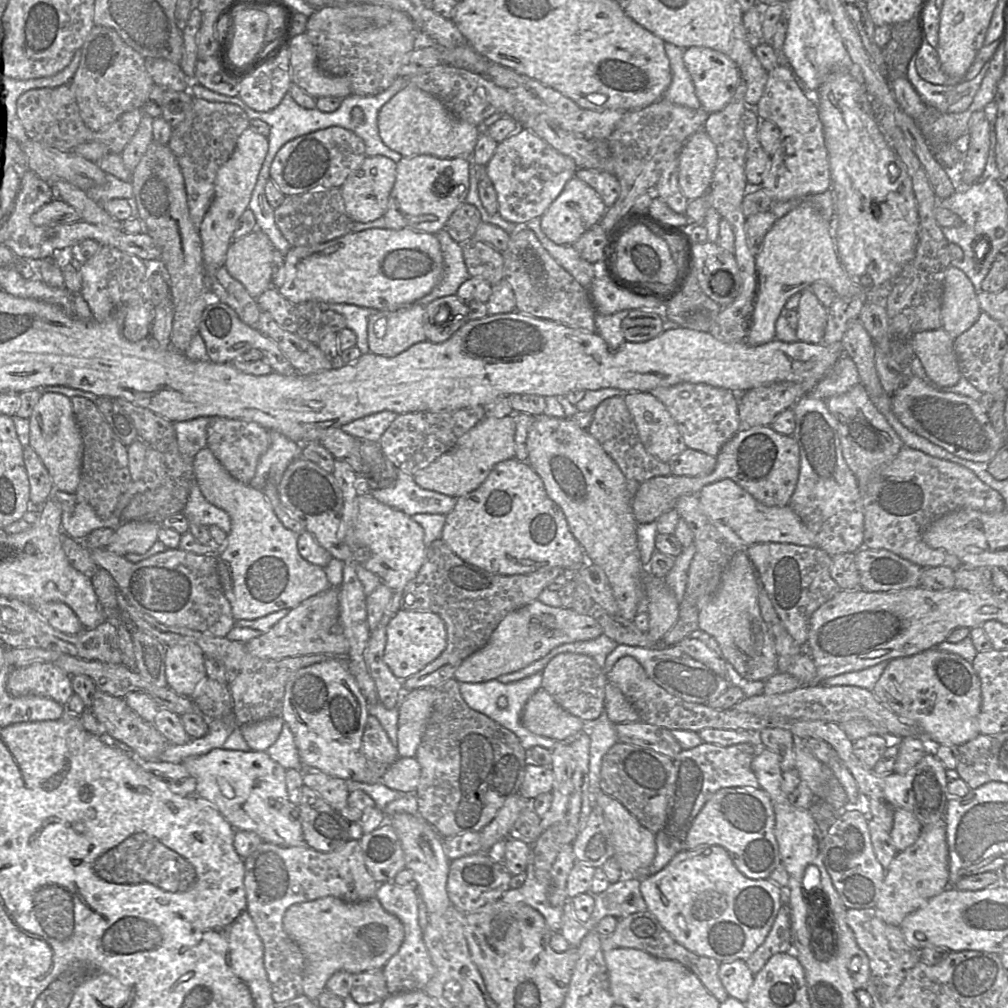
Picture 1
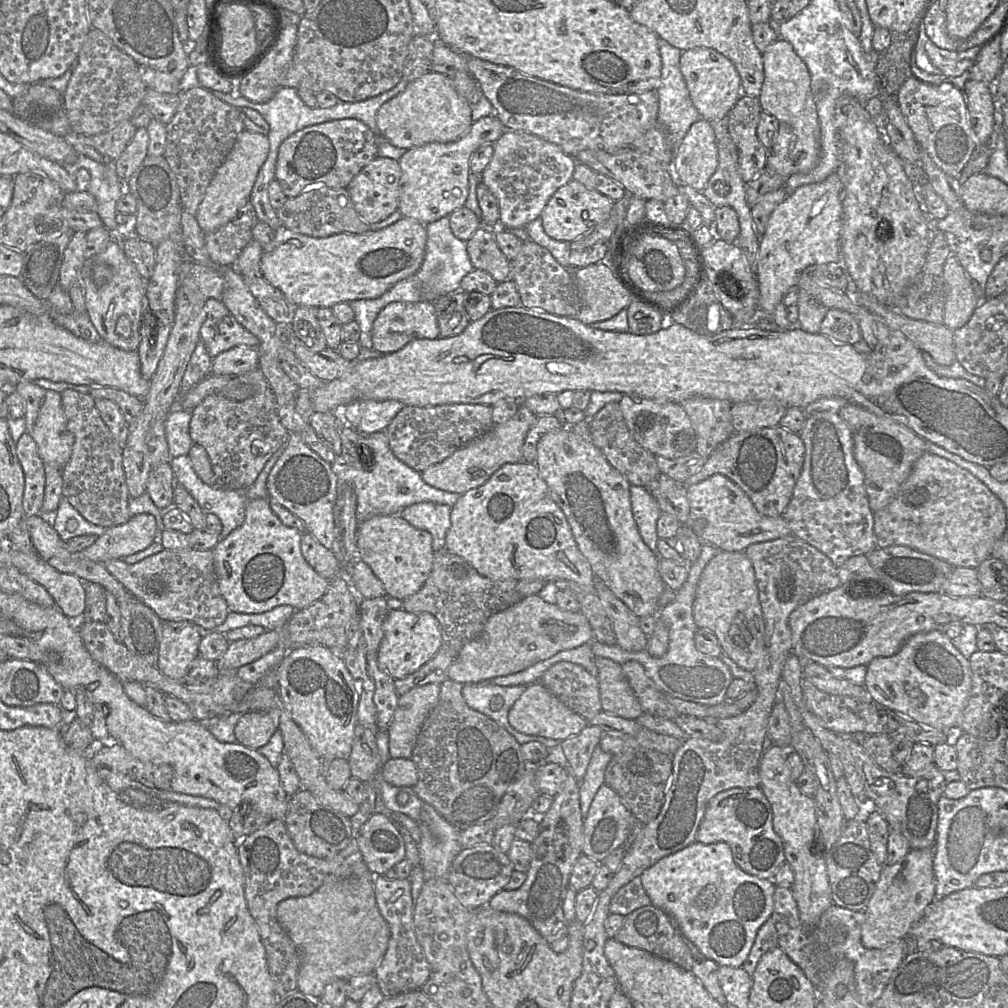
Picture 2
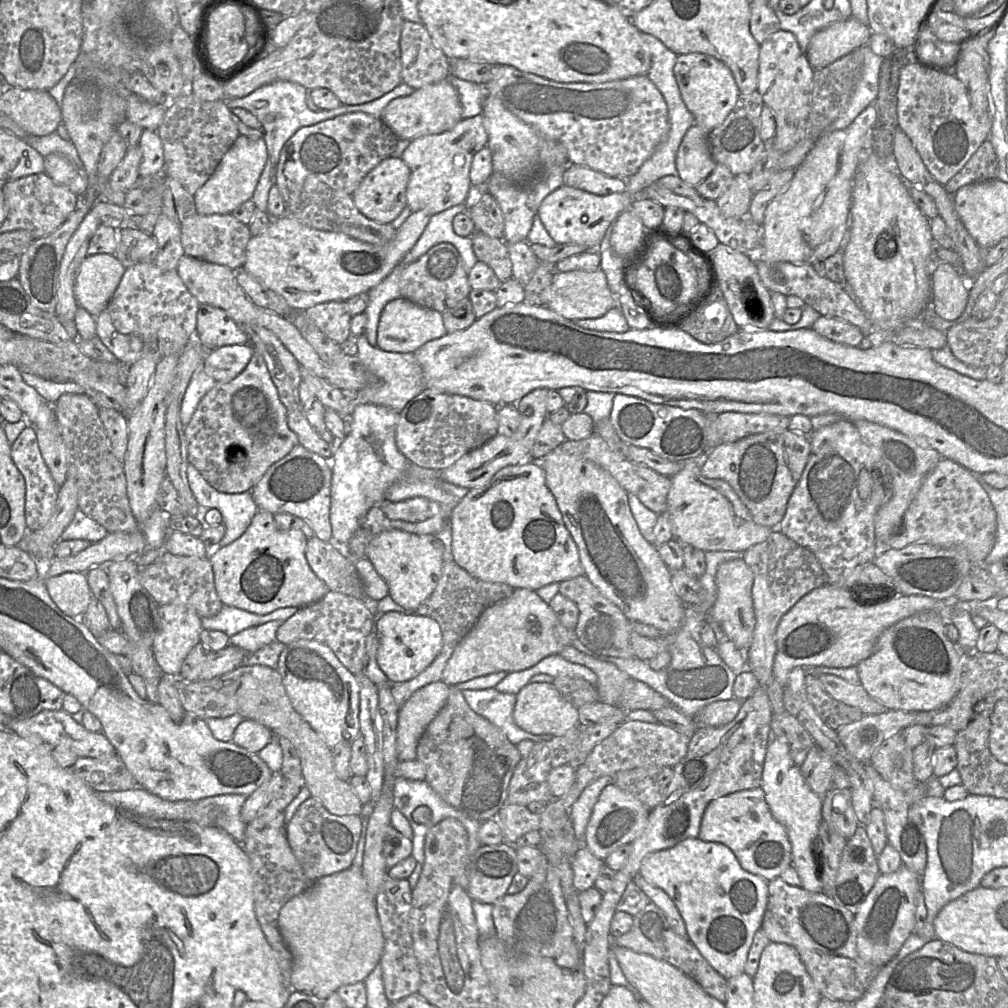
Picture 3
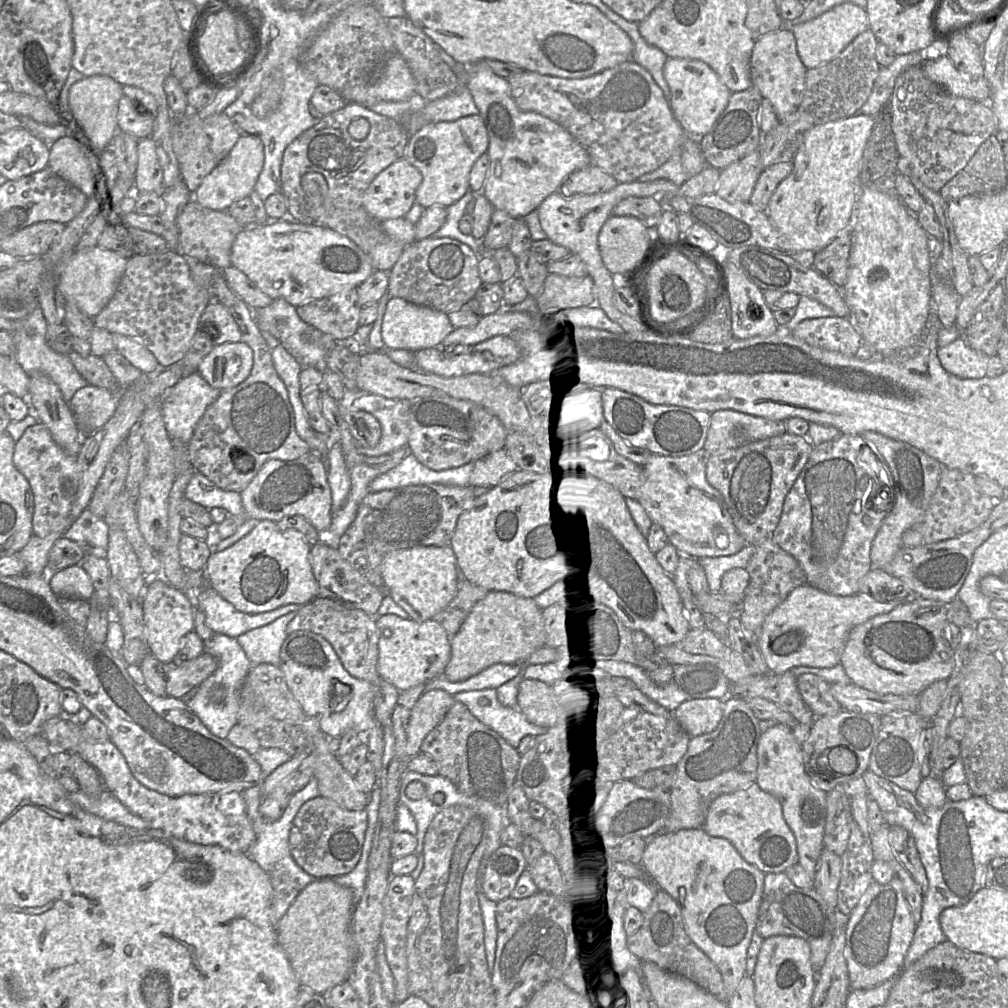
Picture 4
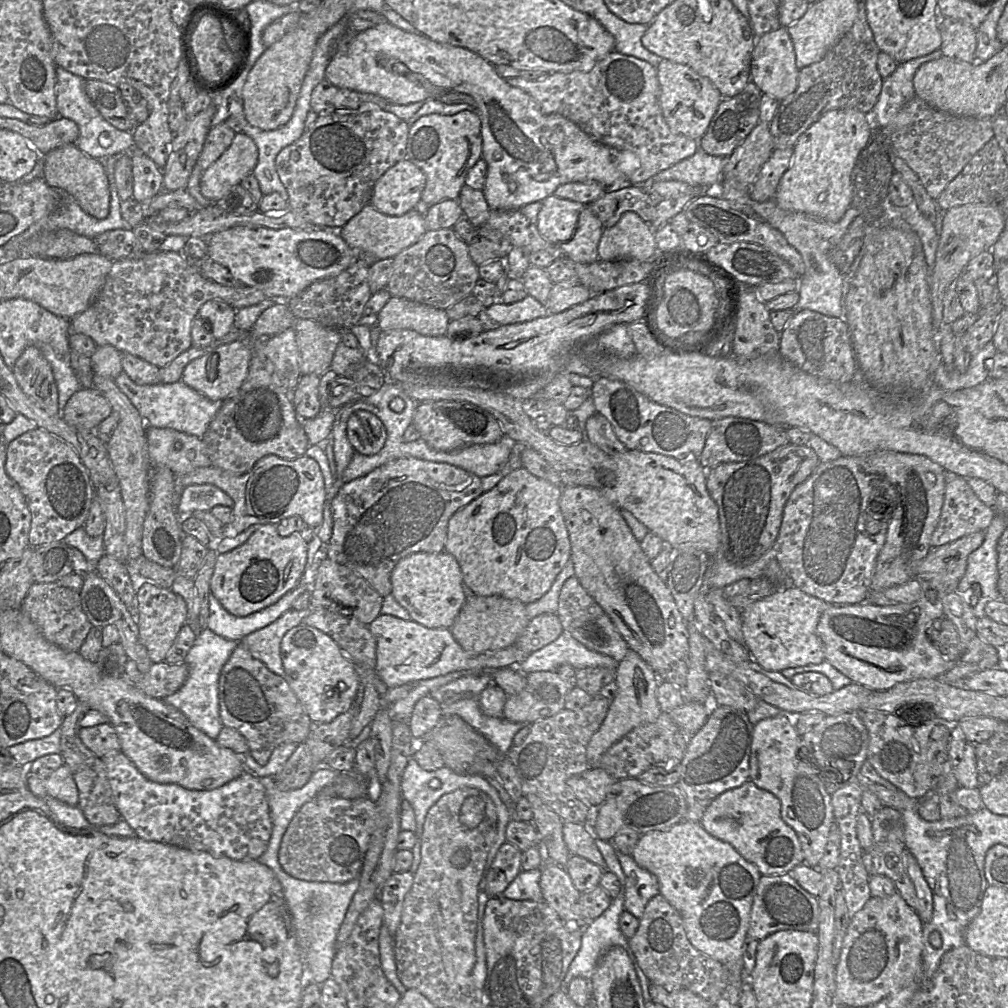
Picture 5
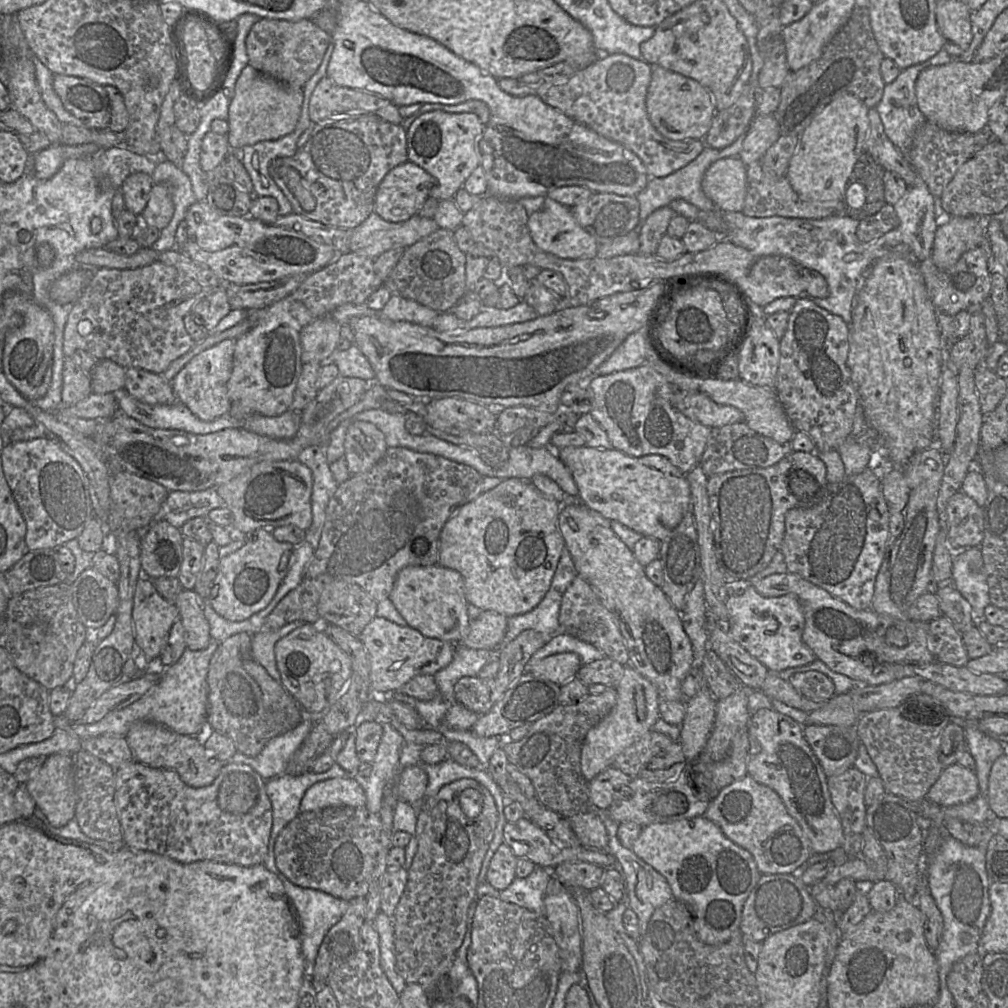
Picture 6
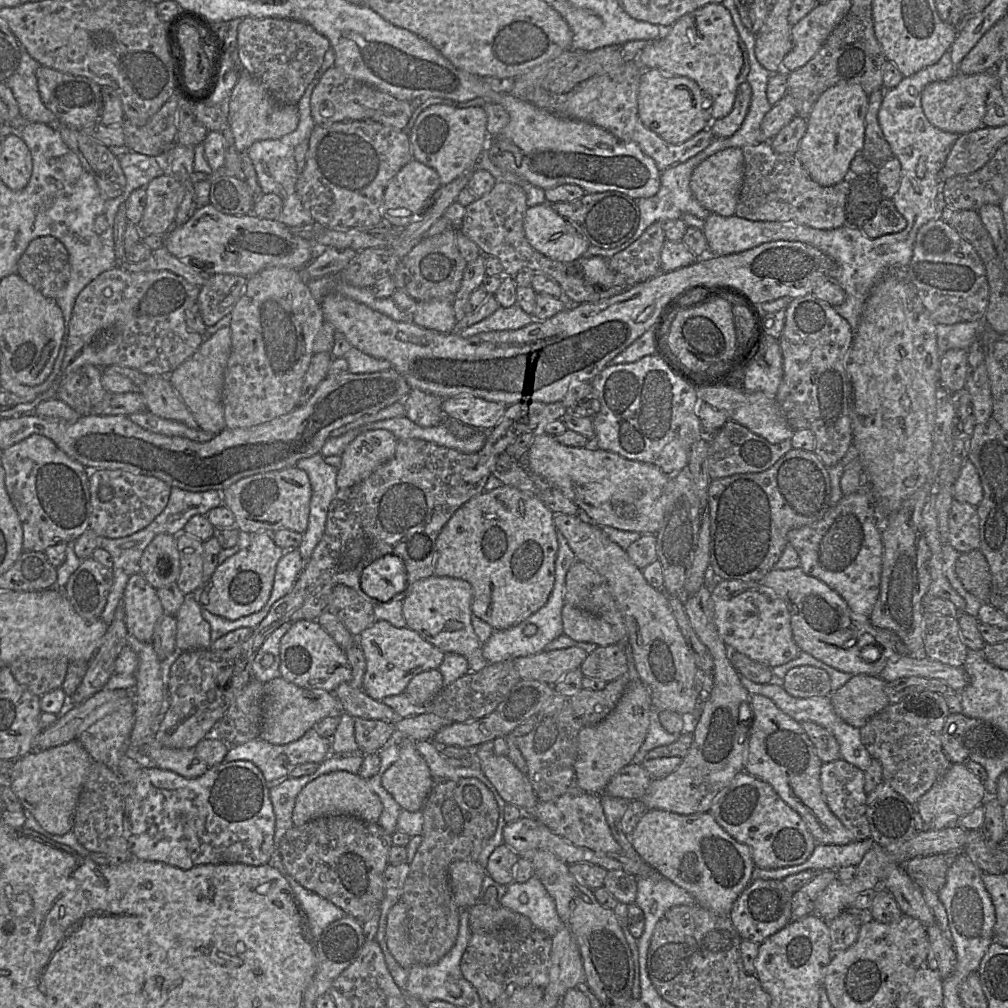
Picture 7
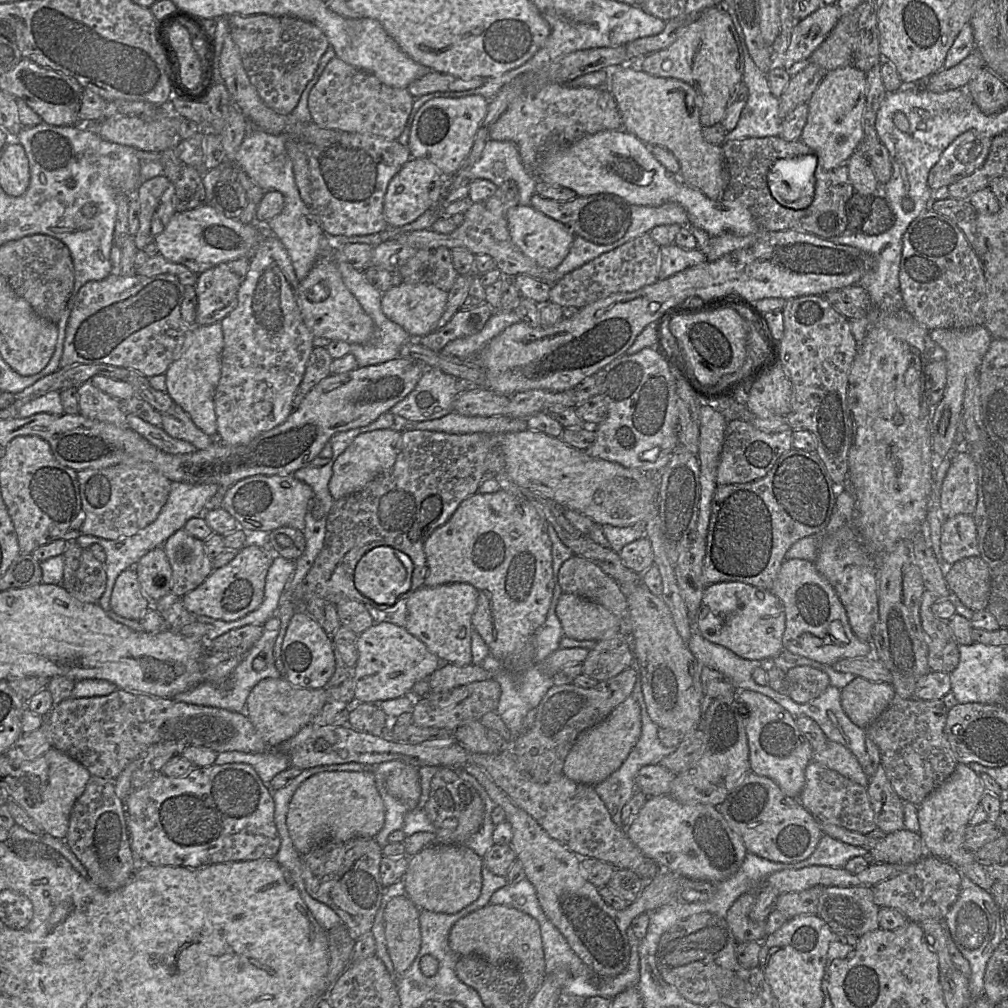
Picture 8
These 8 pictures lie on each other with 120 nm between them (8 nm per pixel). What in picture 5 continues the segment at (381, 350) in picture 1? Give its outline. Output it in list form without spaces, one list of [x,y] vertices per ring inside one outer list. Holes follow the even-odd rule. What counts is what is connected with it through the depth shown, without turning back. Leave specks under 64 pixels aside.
[[[393,296],[377,314],[381,331],[408,329],[431,337],[446,335],[449,322],[445,310]]]

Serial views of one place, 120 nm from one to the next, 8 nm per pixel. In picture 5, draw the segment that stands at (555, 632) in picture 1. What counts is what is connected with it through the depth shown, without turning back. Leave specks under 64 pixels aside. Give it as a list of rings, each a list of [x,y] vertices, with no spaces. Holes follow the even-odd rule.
[[[466,596],[451,633],[456,642],[467,652],[479,654],[513,646],[530,620],[525,604],[501,596]]]

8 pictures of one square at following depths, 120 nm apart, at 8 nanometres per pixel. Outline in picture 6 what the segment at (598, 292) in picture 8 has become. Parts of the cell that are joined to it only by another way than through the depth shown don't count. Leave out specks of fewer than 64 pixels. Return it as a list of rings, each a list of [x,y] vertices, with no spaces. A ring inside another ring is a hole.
[[[664,206],[648,216],[640,230],[638,254],[655,255],[659,241],[665,236],[669,222],[675,215],[670,206]]]

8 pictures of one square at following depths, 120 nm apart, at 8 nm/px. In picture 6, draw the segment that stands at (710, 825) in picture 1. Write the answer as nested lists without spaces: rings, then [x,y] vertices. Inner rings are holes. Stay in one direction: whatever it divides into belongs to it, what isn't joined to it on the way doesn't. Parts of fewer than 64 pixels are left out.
[[[749,774],[721,789],[704,813],[737,845],[749,851],[761,874],[795,874],[812,854],[808,838],[788,813],[776,791],[758,783]]]

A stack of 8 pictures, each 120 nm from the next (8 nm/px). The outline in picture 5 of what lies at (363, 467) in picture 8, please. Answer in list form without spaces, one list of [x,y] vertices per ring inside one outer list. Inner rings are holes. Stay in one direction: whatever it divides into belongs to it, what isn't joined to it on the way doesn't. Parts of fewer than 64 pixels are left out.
[[[368,411],[353,413],[348,419],[346,431],[354,451],[366,456],[377,454],[386,441],[385,426]]]

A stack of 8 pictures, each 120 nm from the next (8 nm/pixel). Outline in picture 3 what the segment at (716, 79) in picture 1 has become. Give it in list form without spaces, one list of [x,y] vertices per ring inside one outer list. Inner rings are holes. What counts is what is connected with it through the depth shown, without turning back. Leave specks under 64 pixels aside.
[[[702,53],[678,55],[673,72],[681,97],[696,124],[707,131],[720,125],[736,104],[740,91],[731,70],[720,60]]]

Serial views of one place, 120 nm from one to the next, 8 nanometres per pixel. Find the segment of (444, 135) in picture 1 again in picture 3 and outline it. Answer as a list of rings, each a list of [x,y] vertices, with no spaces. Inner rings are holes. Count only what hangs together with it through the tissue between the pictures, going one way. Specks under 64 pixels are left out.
[[[449,79],[425,85],[411,95],[392,100],[382,111],[381,120],[399,140],[411,141],[415,138],[441,134],[453,129],[462,120],[462,106],[457,90]]]

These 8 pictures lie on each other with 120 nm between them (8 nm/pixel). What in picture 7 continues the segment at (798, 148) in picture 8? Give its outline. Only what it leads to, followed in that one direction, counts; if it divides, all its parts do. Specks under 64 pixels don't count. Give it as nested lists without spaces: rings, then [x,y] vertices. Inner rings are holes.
[[[770,141],[741,148],[744,157],[743,184],[734,215],[750,221],[794,222],[815,229],[831,230],[845,224],[849,177],[832,186],[814,182],[795,155],[777,154]]]

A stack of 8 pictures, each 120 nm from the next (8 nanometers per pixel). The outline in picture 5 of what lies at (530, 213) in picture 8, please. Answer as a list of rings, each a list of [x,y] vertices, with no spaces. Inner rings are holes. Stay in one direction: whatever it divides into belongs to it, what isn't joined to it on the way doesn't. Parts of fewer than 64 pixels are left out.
[[[552,194],[542,201],[536,226],[539,234],[561,250],[568,259],[586,264],[599,260],[598,245],[604,228],[588,204],[559,198]]]

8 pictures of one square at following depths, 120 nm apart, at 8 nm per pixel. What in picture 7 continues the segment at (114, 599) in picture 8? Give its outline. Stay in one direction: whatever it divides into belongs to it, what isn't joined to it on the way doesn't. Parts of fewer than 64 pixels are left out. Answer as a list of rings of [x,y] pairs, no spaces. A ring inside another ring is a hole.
[[[139,573],[132,575],[123,592],[122,605],[129,634],[141,642],[151,642],[154,626],[165,611],[157,591]]]

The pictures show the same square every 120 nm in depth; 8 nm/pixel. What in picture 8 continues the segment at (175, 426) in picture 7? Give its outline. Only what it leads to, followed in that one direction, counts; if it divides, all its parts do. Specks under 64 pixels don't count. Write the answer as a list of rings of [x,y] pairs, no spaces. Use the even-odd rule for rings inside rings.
[[[127,414],[126,420],[130,429],[168,454],[187,454],[197,450],[189,442],[175,439],[168,435],[163,428],[154,426],[135,415]]]

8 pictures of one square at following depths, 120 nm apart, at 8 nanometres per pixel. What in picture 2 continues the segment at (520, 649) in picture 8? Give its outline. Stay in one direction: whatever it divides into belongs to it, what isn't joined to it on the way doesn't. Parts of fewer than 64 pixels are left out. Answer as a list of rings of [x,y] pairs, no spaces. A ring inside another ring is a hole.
[[[520,461],[500,467],[480,487],[462,494],[451,509],[451,526],[445,547],[468,562],[480,575],[491,580],[567,580],[581,586],[595,586],[595,575],[580,552],[571,527],[558,504],[551,498],[535,463]]]

